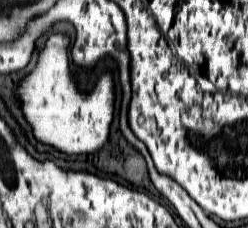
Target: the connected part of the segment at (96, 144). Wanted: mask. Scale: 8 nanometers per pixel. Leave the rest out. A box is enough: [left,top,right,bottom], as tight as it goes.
[18,35,114,153]

